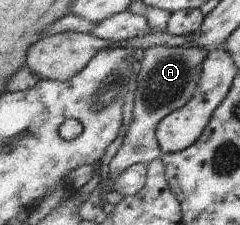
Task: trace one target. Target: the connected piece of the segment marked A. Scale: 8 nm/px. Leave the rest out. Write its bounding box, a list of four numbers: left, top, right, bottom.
[96,44,209,205]

